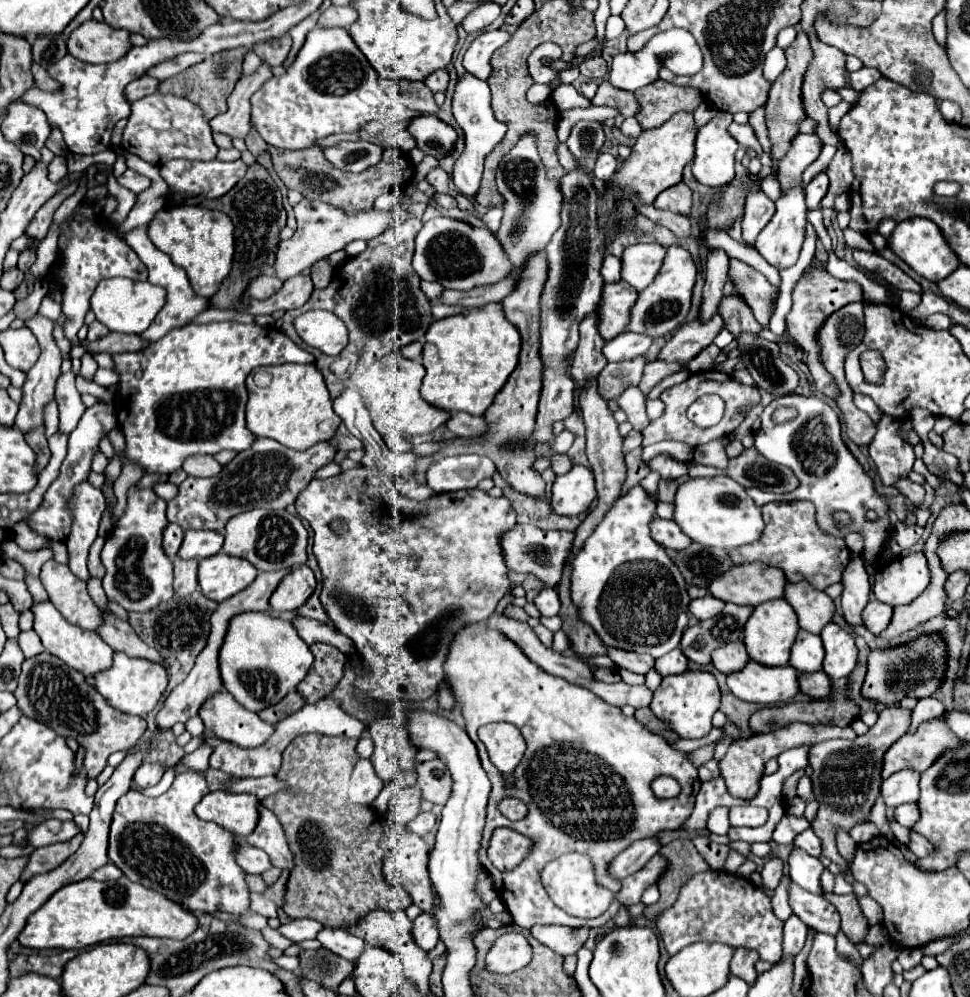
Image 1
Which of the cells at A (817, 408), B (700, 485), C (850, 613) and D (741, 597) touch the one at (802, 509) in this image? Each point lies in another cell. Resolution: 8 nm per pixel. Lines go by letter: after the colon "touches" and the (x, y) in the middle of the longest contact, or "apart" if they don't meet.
A: touches (815, 514)
B: touches (757, 538)
C: touches (843, 570)
D: touches (766, 564)

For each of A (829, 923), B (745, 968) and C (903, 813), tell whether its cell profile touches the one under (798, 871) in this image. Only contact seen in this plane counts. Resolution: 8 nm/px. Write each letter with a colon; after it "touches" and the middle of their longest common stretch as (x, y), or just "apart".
A: touches (807, 890)
B: apart
C: apart

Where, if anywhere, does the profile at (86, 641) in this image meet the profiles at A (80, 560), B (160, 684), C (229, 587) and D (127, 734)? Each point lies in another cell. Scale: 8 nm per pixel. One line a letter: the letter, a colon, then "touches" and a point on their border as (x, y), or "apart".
A: apart
B: touches (104, 670)
C: apart
D: touches (69, 666)

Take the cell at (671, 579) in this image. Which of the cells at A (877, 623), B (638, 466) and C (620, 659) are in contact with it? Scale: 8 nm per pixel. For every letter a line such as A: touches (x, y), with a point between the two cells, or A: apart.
A: apart
B: touches (630, 488)
C: touches (629, 650)

